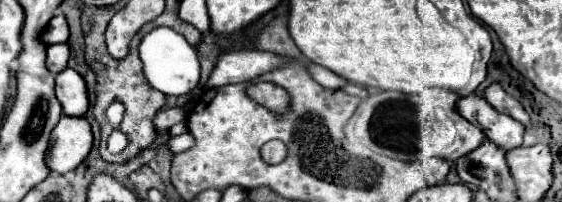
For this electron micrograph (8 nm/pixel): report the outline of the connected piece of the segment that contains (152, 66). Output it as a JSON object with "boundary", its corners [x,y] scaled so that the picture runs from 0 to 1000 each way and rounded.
{"boundary":[[[279,134],[269,163],[262,163],[247,223],[247,272],[254,302],[254,351],[269,431],[283,441],[294,470],[333,470],[345,450],[345,485],[352,490],[358,441],[349,441],[354,421],[358,332],[351,302],[347,243],[329,203],[326,173],[301,134]]]}

